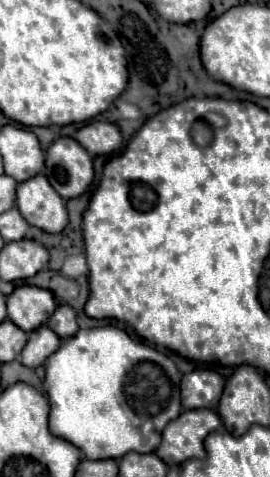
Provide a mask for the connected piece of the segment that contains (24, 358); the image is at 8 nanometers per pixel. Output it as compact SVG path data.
M47 325L35 329L29 333L29 341L23 349L23 353L19 355L21 363L27 367L39 367L47 361L47 357L51 353L55 353L55 349L59 349L61 339L55 337L55 333L51 333L51 329L47 329Z

